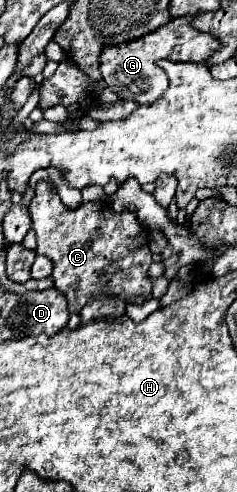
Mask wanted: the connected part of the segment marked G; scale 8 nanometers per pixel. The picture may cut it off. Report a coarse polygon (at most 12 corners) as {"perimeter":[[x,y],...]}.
{"perimeter":[[191,16],[105,48],[101,74],[123,100],[167,90],[157,60],[205,62],[221,40]]}

